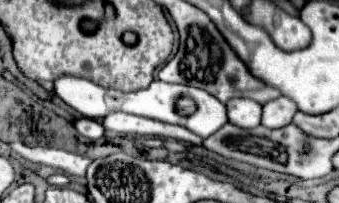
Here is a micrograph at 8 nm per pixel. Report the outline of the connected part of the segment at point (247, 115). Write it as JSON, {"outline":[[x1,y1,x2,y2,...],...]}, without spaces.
{"outline":[[232,98,226,102,228,122,238,124,238,128,256,128,260,124,262,106,248,98]]}

